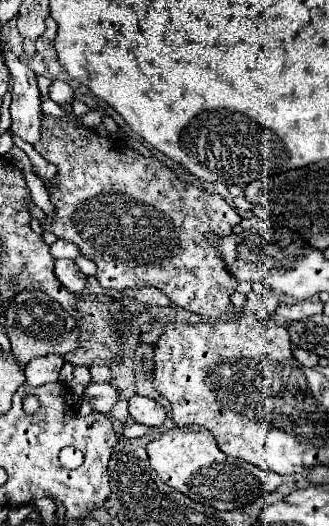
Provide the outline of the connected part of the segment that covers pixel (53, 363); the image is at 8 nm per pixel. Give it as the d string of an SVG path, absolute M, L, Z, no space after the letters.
M45 355L45 357L31 359L31 361L27 363L27 367L25 367L27 383L37 387L37 385L43 385L43 383L57 381L63 363L65 363L65 361L63 361L61 355Z

